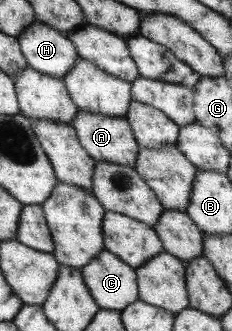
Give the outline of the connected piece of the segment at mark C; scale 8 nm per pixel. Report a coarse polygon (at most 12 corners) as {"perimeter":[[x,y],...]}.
{"perimeter":[[104,248],[80,271],[99,309],[137,299],[134,269]]}

